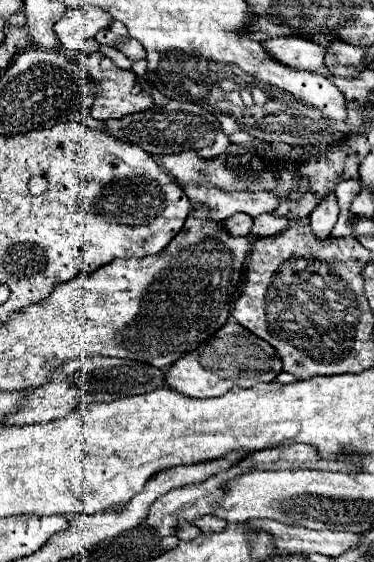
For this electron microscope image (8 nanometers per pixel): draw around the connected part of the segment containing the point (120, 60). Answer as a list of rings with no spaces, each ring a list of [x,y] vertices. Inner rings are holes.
[[[101,45],[99,51],[106,57],[110,58],[114,64],[123,70],[130,70],[132,62],[116,48]]]

